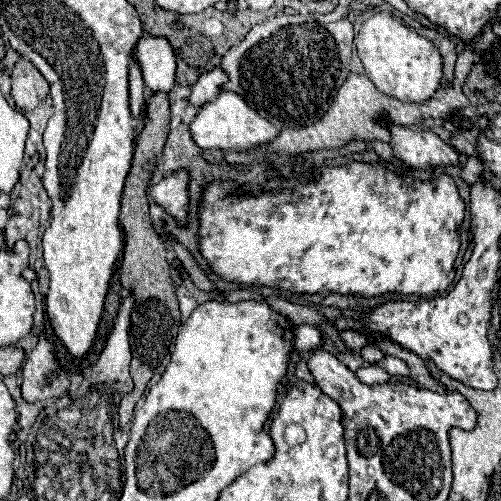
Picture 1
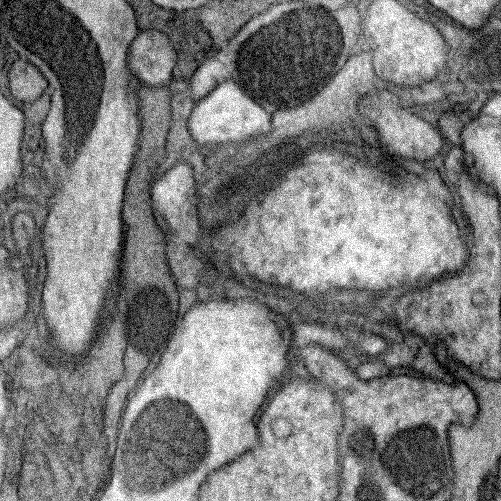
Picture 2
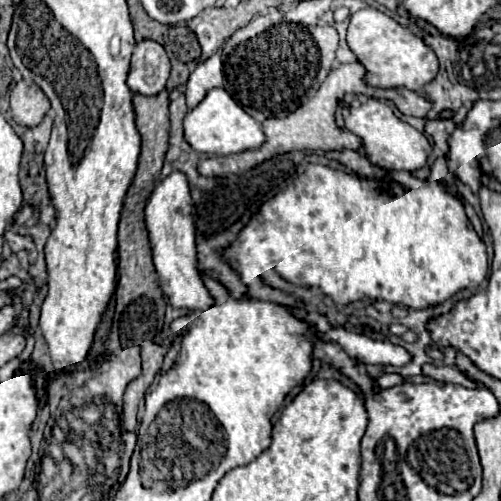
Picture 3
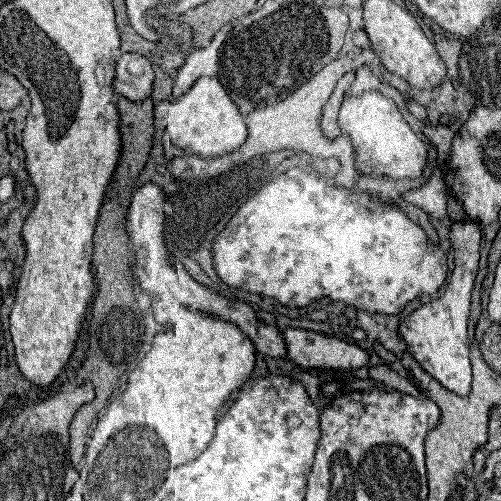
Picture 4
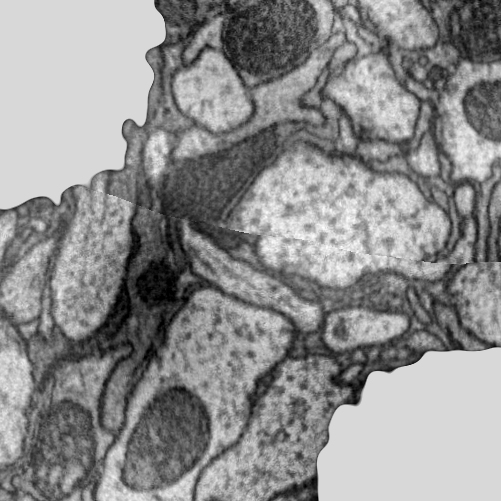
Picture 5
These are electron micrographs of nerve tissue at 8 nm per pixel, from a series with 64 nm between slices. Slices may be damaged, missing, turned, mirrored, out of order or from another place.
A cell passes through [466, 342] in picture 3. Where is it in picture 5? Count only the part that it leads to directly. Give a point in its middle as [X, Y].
[478, 290]

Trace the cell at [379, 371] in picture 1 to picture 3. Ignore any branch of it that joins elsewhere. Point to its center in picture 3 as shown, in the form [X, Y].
[390, 380]

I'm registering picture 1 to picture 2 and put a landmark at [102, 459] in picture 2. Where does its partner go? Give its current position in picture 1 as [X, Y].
[113, 472]

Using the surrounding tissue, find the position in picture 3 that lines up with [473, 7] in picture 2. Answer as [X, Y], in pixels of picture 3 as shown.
[458, 16]

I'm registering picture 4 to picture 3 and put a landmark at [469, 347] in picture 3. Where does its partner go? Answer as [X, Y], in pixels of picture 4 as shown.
[415, 351]

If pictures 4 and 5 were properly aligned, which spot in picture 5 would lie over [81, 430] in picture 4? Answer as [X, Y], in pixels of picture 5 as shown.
[120, 385]

